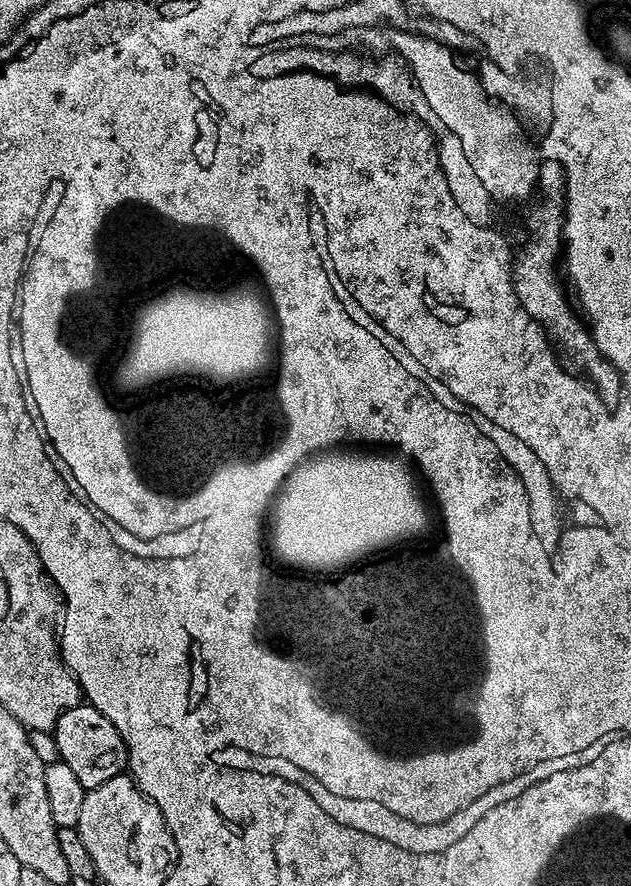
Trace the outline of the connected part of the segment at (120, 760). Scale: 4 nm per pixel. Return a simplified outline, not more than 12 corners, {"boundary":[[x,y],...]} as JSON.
{"boundary":[[82,702],[58,718],[60,763],[85,790],[128,767],[118,726]]}

